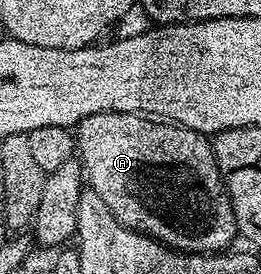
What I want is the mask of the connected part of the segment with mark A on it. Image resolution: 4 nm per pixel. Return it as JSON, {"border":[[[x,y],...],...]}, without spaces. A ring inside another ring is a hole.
{"border":[[[114,111],[111,113],[95,113],[91,117],[84,119],[82,123],[77,124],[75,128],[75,151],[79,156],[84,178],[87,180],[88,190],[99,193],[99,197],[103,197],[103,205],[107,205],[107,209],[111,209],[114,217],[125,227],[130,227],[132,231],[141,231],[145,235],[150,235],[158,243],[164,243],[165,246],[172,247],[174,251],[182,253],[192,253],[194,255],[220,253],[234,246],[233,239],[238,238],[235,213],[231,209],[231,201],[225,193],[221,174],[213,156],[213,144],[200,131],[192,131],[168,121],[158,121],[156,118],[146,117],[140,113],[136,115],[115,113]]]}

